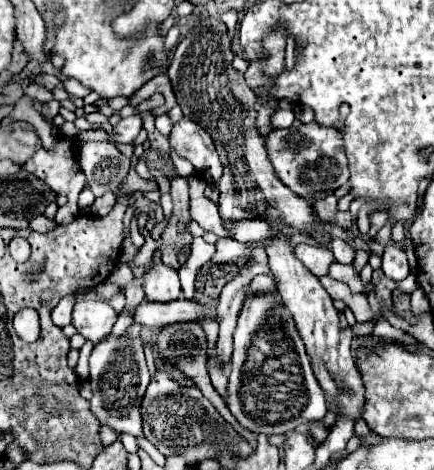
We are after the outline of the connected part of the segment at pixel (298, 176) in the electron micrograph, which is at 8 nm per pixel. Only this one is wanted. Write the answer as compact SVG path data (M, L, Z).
M307 123L289 129L275 129L267 137L267 153L281 181L309 203L331 195L349 179L349 163L343 151L343 139L339 139L339 133L333 127Z

